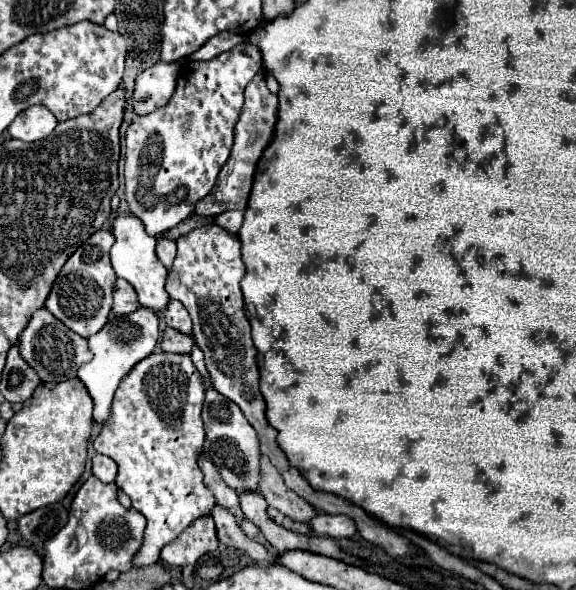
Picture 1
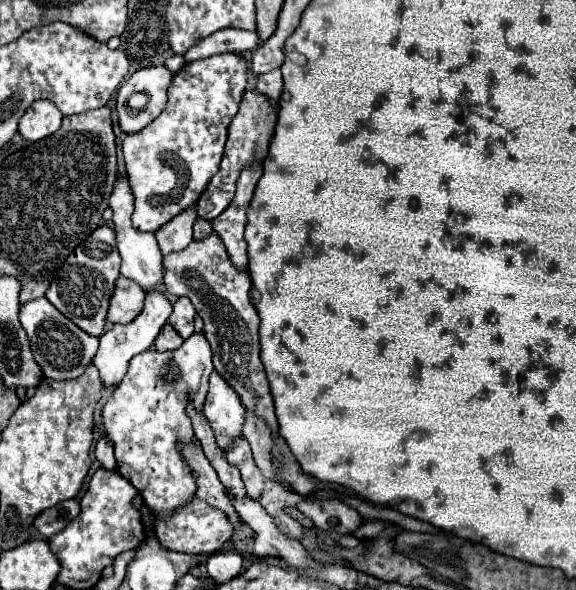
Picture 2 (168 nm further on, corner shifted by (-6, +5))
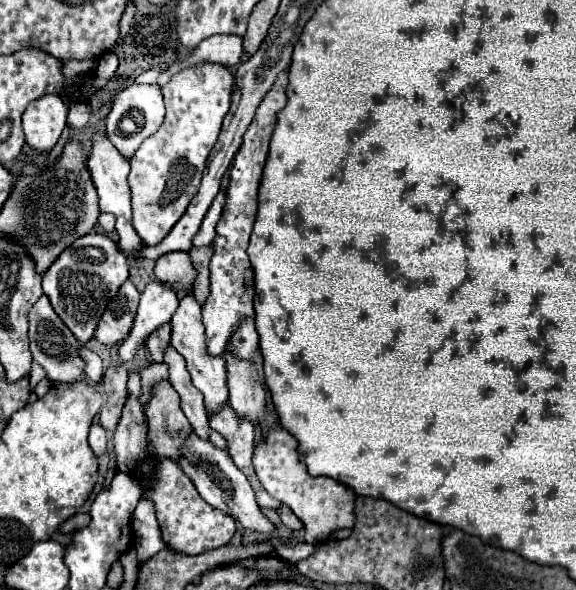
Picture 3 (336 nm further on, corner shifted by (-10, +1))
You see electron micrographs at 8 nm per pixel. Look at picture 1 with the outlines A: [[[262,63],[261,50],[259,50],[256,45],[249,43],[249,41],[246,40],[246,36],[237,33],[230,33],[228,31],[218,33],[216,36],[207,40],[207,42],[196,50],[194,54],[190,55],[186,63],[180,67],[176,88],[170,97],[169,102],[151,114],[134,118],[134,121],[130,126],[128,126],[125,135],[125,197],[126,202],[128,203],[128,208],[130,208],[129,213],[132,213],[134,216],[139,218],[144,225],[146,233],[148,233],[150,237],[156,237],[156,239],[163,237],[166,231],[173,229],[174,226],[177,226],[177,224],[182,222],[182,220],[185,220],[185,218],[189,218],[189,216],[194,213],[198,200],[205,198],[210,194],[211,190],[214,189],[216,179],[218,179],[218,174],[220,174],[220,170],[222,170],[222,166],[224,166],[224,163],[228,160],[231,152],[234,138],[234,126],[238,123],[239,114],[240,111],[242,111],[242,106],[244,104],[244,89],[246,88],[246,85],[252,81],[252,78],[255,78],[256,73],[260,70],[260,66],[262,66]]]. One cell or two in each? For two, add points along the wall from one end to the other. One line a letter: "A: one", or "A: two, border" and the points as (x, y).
A: two, border (245, 40), (210, 59), (188, 60)

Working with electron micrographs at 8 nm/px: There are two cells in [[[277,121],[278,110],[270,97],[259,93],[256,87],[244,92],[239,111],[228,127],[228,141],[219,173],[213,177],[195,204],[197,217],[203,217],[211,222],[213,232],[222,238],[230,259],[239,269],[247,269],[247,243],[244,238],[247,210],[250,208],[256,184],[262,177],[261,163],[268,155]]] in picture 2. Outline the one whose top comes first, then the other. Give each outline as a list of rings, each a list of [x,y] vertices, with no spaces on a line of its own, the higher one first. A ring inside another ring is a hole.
[[[256,87],[244,92],[239,111],[228,127],[228,141],[226,141],[219,173],[213,177],[206,191],[195,204],[197,217],[203,217],[211,222],[229,207],[236,193],[237,179],[240,178],[242,171],[251,167],[252,164],[261,164],[266,159],[277,121],[278,110],[272,104],[270,97],[259,93]]]
[[[259,163],[242,171],[229,207],[211,221],[213,232],[222,238],[230,259],[239,269],[247,269],[248,265],[247,243],[244,238],[247,210],[262,173],[262,164]]]

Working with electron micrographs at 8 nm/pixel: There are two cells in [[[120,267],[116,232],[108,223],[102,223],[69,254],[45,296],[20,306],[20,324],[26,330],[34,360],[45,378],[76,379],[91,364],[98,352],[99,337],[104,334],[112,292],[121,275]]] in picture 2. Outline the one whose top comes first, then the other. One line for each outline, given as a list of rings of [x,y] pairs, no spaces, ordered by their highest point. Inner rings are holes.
[[[102,223],[60,266],[51,286],[46,290],[46,299],[82,331],[93,337],[101,337],[107,322],[112,292],[118,276],[121,275],[120,267],[116,232],[108,223]]]
[[[46,296],[27,301],[20,306],[19,320],[26,330],[34,360],[44,372],[45,378],[53,380],[76,379],[86,371],[98,352],[99,337],[93,337],[62,315]]]

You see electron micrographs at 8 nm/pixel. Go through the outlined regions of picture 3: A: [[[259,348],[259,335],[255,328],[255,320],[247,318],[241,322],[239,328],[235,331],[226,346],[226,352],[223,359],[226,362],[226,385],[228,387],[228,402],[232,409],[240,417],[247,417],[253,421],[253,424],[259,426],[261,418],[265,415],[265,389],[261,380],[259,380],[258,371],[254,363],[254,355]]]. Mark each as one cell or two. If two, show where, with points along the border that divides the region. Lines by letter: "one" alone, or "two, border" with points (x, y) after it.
A: two, border (227, 351), (233, 352), (244, 360), (253, 360)

